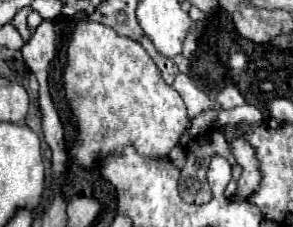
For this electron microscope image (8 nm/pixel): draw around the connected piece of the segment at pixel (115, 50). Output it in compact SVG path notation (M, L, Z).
M78 22L68 44L68 64L64 72L64 86L68 106L72 108L74 116L78 118L78 138L76 146L72 148L72 158L78 166L90 168L96 160L106 156L106 152L120 152L126 144L134 144L138 152L144 156L158 156L166 158L168 152L180 142L180 136L186 130L188 114L186 106L178 92L168 86L148 52L134 40L116 36L112 28L96 22Z

